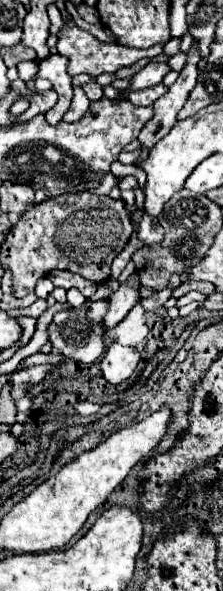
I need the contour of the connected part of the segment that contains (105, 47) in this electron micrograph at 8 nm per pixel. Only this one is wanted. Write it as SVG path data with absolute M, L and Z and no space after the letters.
M69 18L69 20L63 20L63 28L57 32L57 50L59 50L61 56L69 58L67 72L71 76L87 74L91 78L97 78L99 74L113 74L113 72L117 72L121 68L129 68L131 64L135 64L141 58L161 54L163 52L163 44L155 44L149 50L129 50L129 48L125 48L121 44L105 44L105 42L99 42L95 36L91 36L87 30L81 30L73 22L73 18Z

